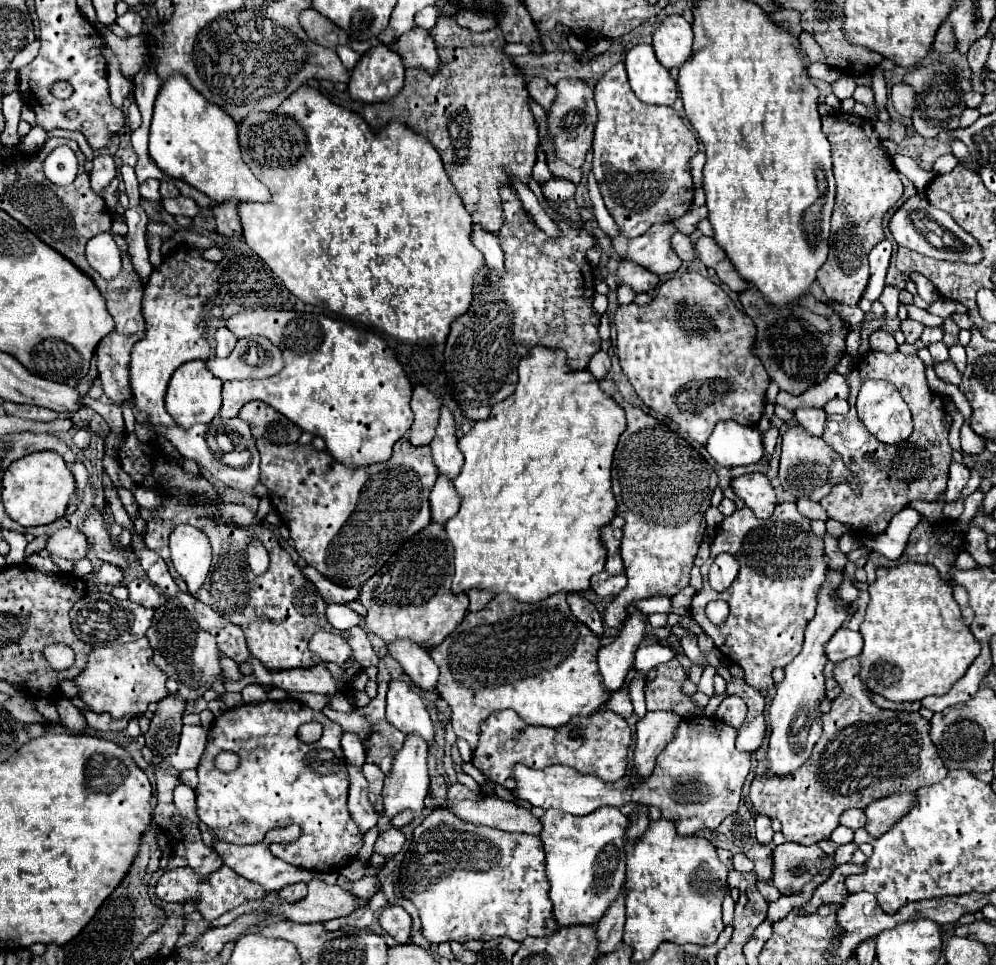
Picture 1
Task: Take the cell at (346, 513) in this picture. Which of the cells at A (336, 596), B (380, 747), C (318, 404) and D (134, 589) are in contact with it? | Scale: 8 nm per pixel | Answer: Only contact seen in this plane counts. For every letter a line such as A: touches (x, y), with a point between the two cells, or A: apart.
A: touches (329, 579)
B: apart
C: touches (366, 465)
D: apart

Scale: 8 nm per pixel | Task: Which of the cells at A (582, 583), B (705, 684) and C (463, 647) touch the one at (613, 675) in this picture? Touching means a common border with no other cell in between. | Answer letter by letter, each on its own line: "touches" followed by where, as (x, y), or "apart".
A: apart
B: apart
C: touches (599, 674)

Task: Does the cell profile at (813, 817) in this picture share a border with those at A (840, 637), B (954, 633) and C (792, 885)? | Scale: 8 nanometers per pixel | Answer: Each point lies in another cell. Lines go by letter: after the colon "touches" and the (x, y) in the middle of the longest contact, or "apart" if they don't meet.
A: touches (845, 658)
B: touches (859, 676)
C: touches (801, 843)

